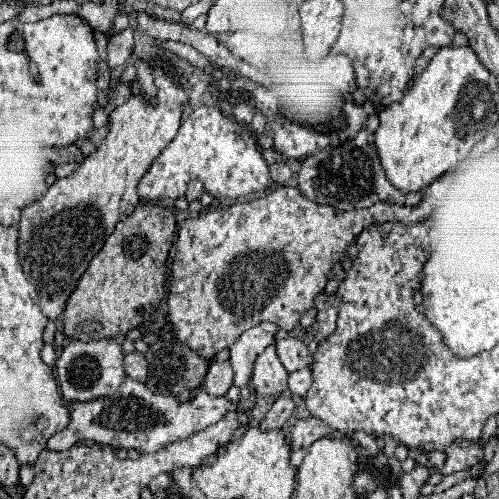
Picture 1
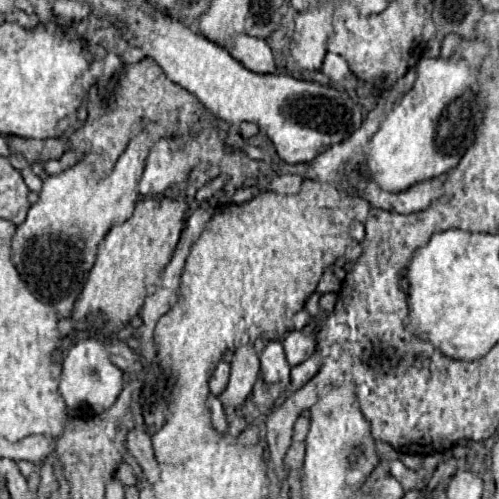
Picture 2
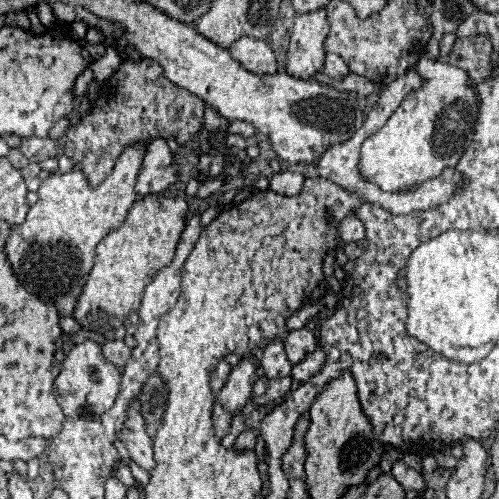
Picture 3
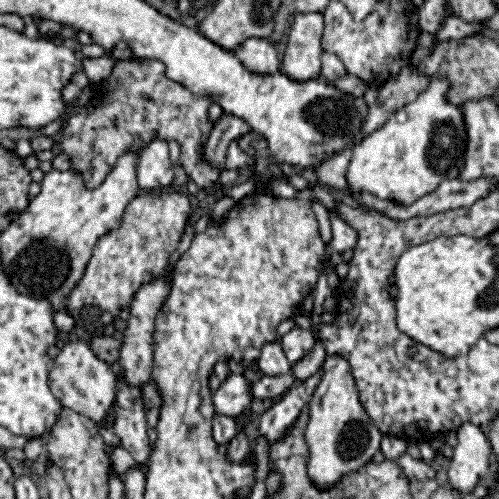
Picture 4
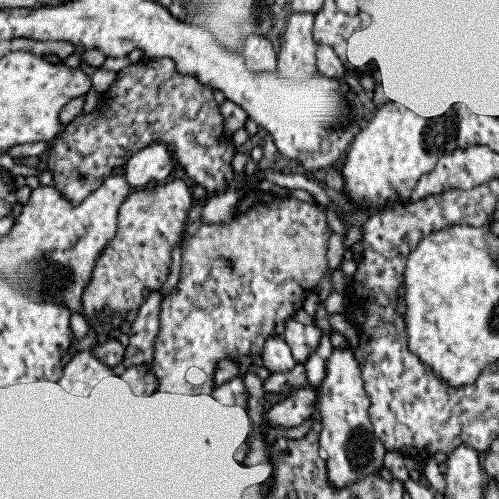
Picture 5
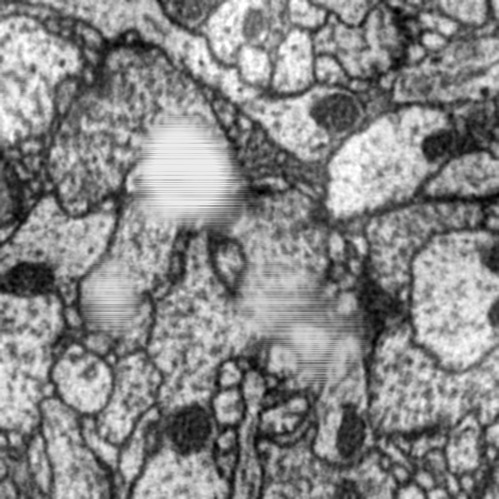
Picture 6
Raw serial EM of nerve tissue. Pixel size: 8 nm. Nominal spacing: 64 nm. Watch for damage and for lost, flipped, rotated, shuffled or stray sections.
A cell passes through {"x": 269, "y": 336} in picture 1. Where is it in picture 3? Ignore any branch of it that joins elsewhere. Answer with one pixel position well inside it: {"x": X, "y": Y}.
{"x": 237, "y": 393}

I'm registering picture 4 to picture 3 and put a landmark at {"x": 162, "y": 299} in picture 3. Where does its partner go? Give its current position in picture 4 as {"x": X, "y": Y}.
{"x": 158, "y": 297}

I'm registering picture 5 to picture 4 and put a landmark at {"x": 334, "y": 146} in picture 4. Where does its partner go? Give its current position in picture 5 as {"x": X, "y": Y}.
{"x": 338, "y": 142}

